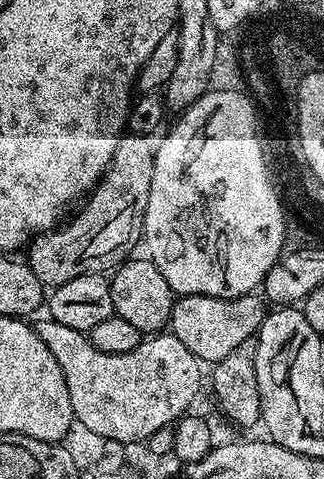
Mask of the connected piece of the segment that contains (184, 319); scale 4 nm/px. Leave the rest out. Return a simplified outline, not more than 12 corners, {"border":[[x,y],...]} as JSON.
{"border":[[258,294],[180,296],[170,332],[203,363],[252,338]]}

